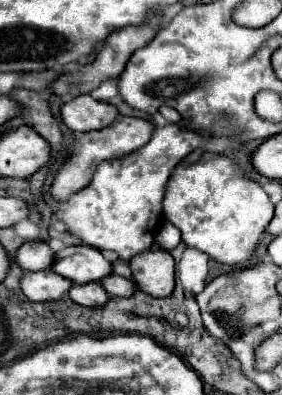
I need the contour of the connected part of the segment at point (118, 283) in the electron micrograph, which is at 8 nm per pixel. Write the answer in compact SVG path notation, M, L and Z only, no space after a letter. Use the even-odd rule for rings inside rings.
M116 274L106 276L100 284L102 284L104 290L106 290L110 296L114 296L114 298L130 298L130 294L136 292L136 286L134 286L132 280L122 278L122 276L116 276Z

